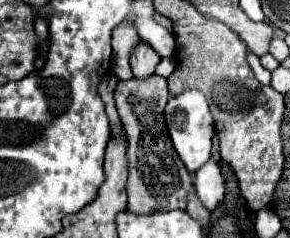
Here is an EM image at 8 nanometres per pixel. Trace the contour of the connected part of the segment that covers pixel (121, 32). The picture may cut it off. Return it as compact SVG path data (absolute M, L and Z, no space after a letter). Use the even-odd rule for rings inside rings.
M122 23L114 29L111 37L112 71L118 75L118 79L130 79L132 77L130 55L138 43L140 43L140 37L130 23Z

